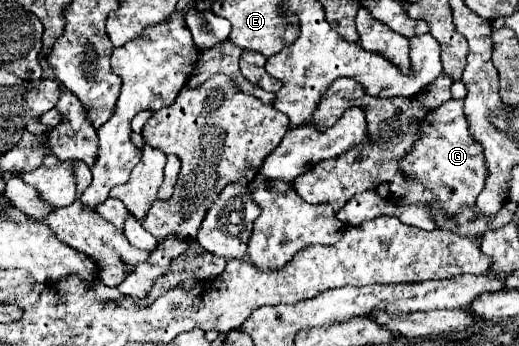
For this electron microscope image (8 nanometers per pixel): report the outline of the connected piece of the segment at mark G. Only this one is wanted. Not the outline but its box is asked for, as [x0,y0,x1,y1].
[400,99,488,215]

